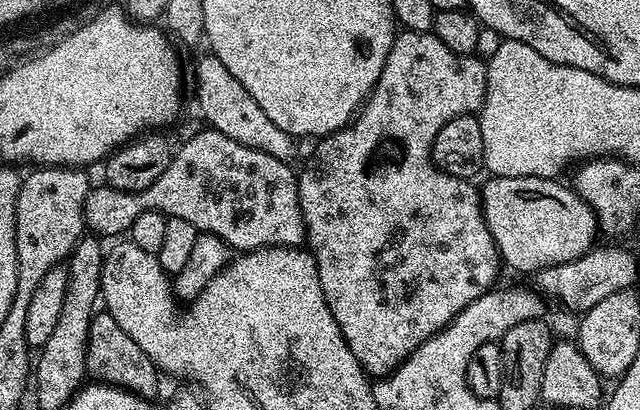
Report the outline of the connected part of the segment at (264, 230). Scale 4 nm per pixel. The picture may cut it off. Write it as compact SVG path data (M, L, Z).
M204 128L190 142L176 147L170 157L167 168L163 168L163 176L155 180L146 190L116 190L108 184L94 185L85 201L85 228L90 235L102 240L116 239L130 233L132 225L143 212L154 210L164 214L166 218L187 220L200 233L219 236L234 251L258 250L268 246L300 247L306 241L305 221L299 204L298 175L293 174L292 165L283 159L268 155L255 148L239 144L223 133Z

